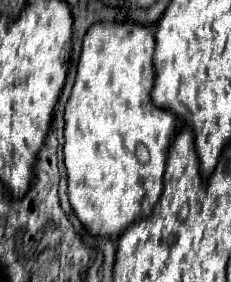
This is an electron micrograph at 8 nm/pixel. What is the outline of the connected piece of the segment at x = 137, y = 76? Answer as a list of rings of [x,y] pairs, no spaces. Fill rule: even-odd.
[[[98,22],[92,24],[84,36],[76,84],[64,114],[64,164],[68,172],[70,204],[78,220],[96,236],[116,240],[134,220],[150,216],[162,194],[162,176],[176,130],[176,118],[168,110],[156,108],[150,100],[154,84],[152,54],[154,32],[136,22]]]

